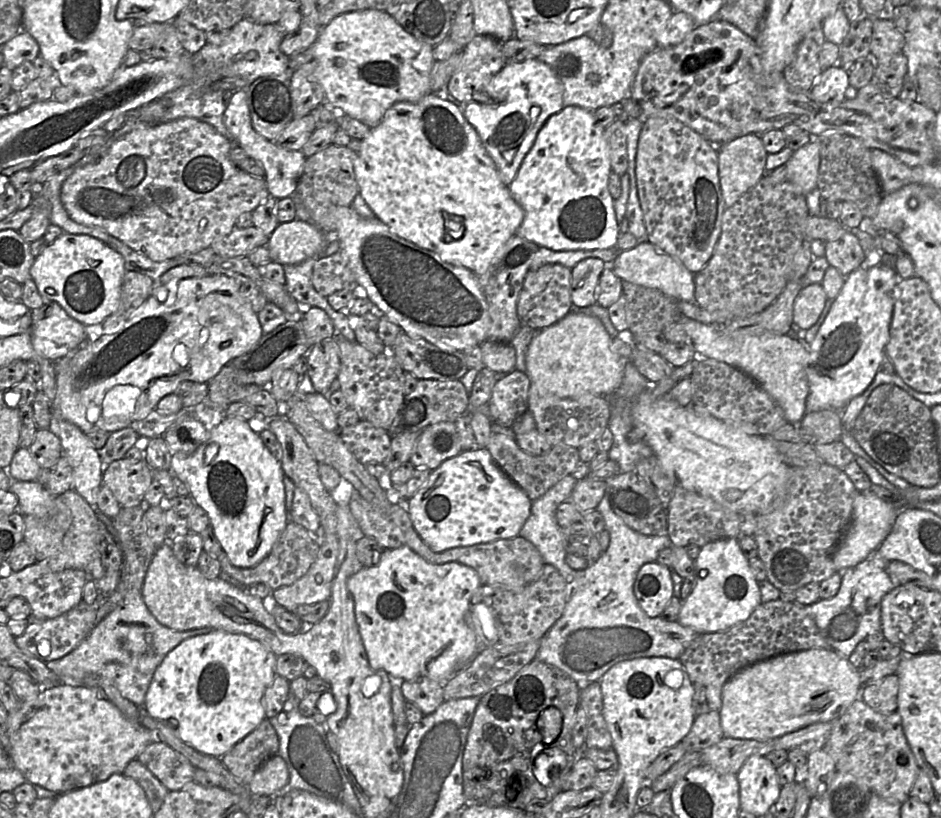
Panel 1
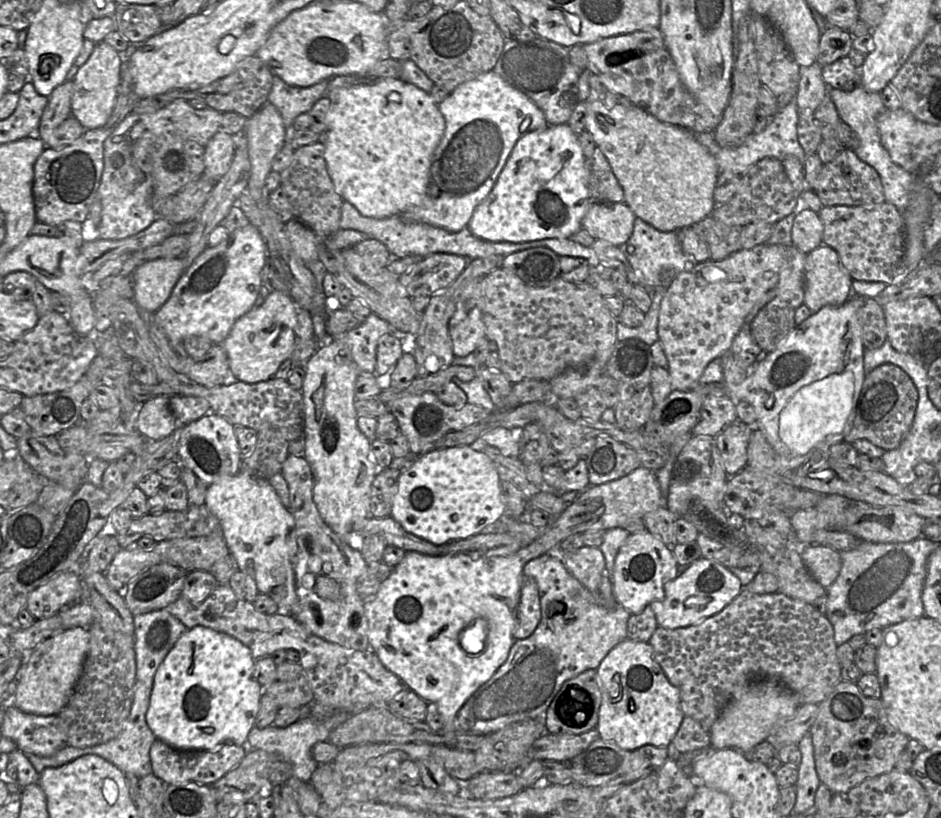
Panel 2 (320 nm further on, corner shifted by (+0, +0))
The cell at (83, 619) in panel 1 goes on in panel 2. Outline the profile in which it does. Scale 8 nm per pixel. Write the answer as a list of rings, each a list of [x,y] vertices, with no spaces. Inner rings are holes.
[[[218,585],[199,606],[193,606],[181,595],[163,609],[178,618],[188,629],[204,626],[238,639],[251,650],[255,660],[271,656],[273,652],[280,649],[295,649],[300,654],[300,664],[313,691],[314,701],[337,712],[355,714],[371,706],[388,706],[406,689],[400,678],[389,671],[372,650],[358,651],[326,641],[312,634],[291,615],[263,614],[254,607],[253,603],[239,598],[229,585]]]

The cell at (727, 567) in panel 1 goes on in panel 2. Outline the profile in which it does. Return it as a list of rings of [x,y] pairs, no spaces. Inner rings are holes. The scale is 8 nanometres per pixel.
[[[700,557],[675,579],[664,586],[664,597],[649,604],[659,627],[688,627],[719,613],[741,592],[740,580],[727,567],[713,559]]]

